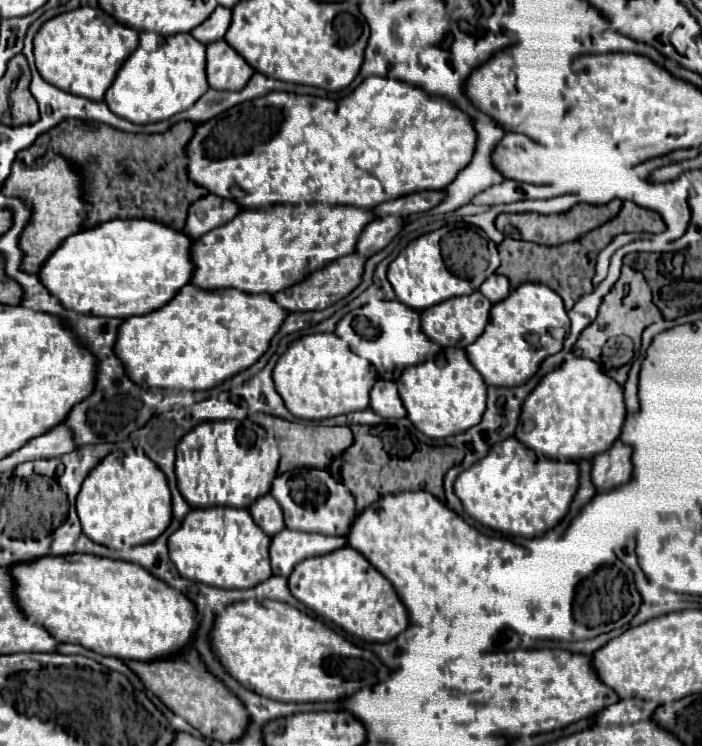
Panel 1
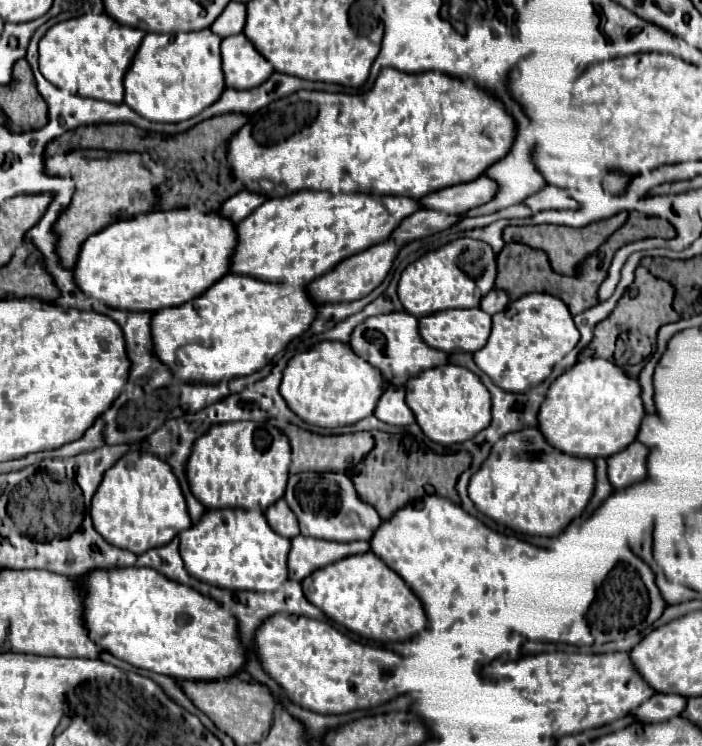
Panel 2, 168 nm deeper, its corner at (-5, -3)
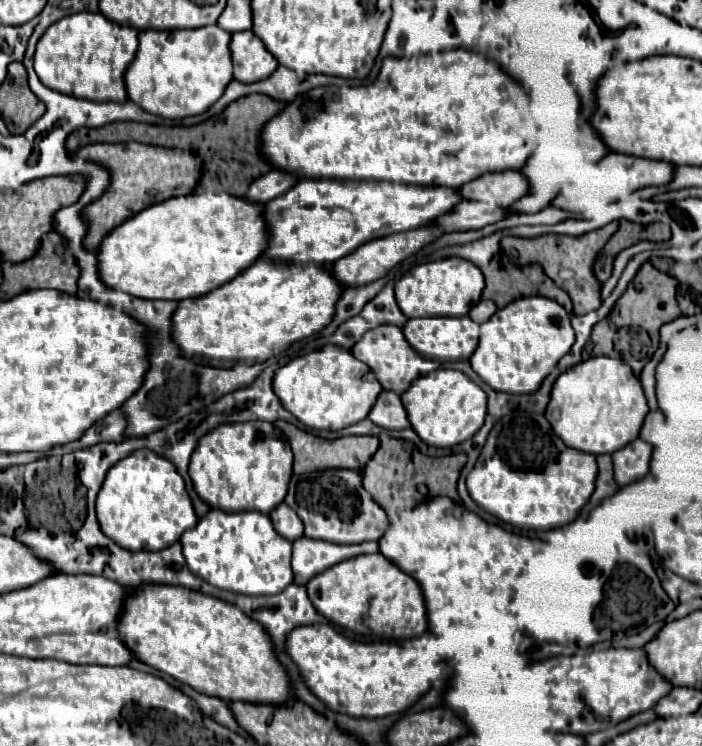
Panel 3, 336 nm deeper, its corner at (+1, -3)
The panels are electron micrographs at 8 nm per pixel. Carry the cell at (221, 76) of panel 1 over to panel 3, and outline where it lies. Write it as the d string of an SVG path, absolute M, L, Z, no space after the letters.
M253 31L233 33L233 77L241 83L255 83L269 77L277 67L277 59L269 55L263 41Z

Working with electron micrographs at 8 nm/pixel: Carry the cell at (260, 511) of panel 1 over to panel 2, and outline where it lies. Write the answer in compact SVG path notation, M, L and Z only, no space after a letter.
M279 499L275 505L271 505L271 509L267 509L265 517L267 517L267 523L271 525L271 529L275 529L275 533L279 533L287 539L299 535L297 519L283 499Z

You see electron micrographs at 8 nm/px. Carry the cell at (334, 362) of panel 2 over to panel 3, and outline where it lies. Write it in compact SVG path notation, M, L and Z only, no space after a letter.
M325 345L323 349L297 357L279 367L273 377L273 391L281 405L303 425L313 429L339 431L345 425L353 425L365 419L383 389L373 371L355 359L351 351L337 345Z

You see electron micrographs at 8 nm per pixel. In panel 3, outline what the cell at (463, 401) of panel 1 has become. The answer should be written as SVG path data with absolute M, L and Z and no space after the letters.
M437 369L413 381L401 395L409 413L413 431L431 447L453 447L471 439L483 425L487 413L487 395L465 373L453 369Z

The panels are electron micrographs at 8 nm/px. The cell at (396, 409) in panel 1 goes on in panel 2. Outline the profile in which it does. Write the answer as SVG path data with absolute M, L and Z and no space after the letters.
M389 385L377 403L375 417L381 419L383 423L399 425L399 427L415 423L415 417L405 403L405 387Z

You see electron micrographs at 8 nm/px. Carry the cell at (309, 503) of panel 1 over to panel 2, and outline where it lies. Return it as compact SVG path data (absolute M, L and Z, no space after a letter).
M297 473L289 477L285 497L299 521L301 535L329 541L369 541L381 525L377 511L359 499L351 479L345 473Z

